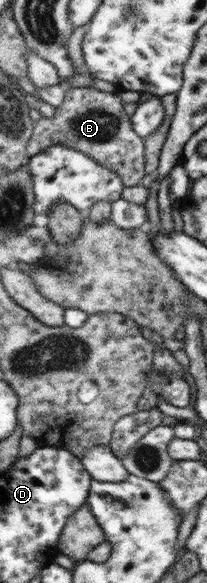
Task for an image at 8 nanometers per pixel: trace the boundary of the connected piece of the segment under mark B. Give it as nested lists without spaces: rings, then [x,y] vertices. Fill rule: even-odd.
[[[92,87],[67,88],[63,104],[56,108],[54,117],[39,119],[28,141],[27,156],[41,153],[57,144],[79,150],[105,168],[115,171],[124,187],[141,185],[145,174],[145,146],[132,127],[117,93],[99,91]]]

